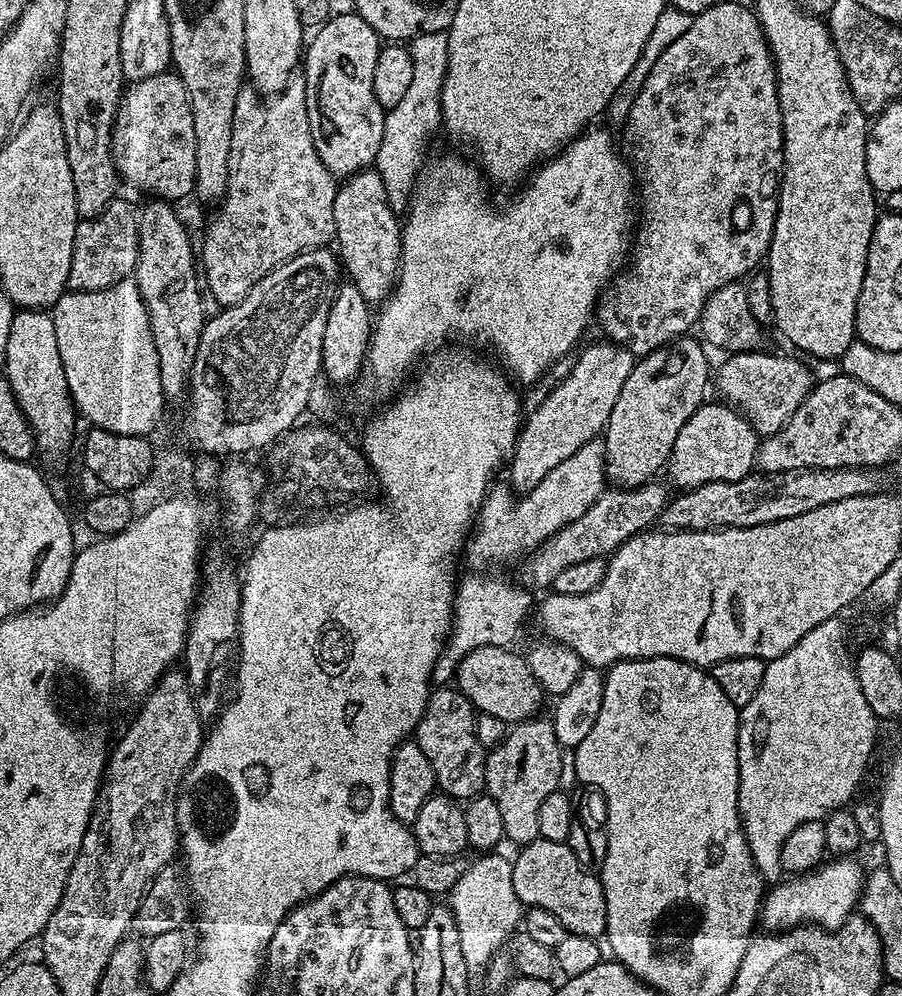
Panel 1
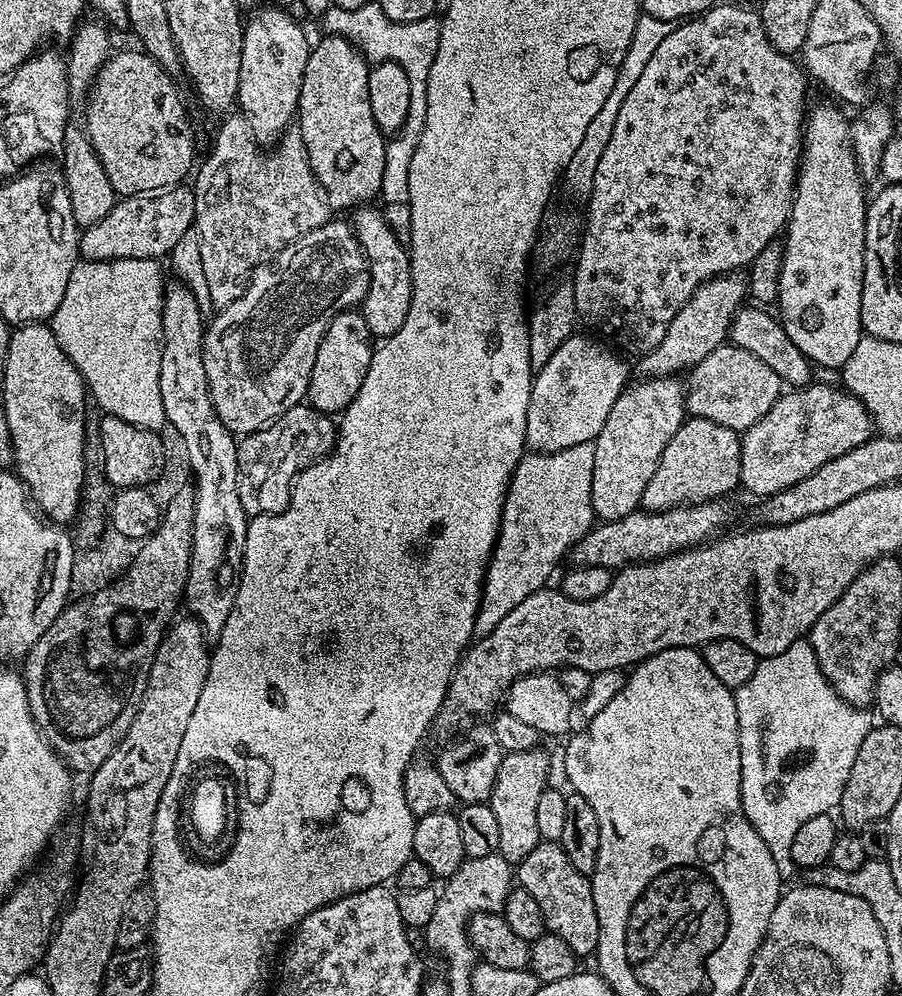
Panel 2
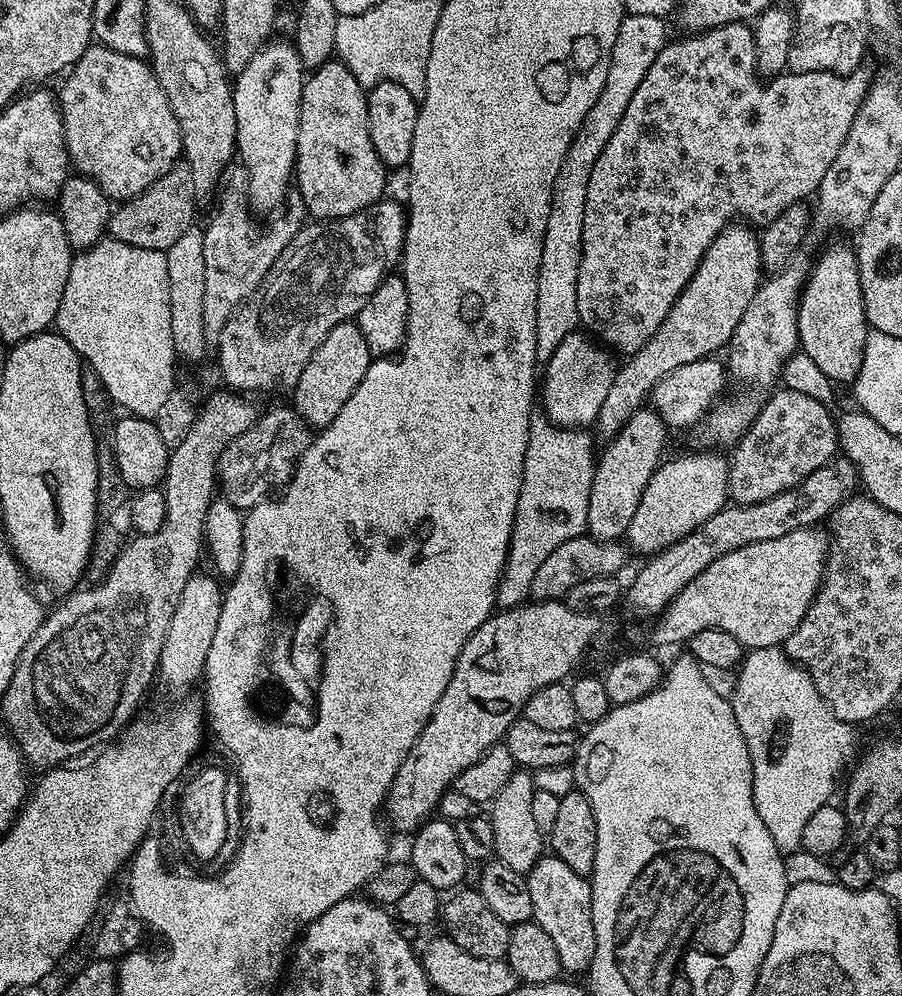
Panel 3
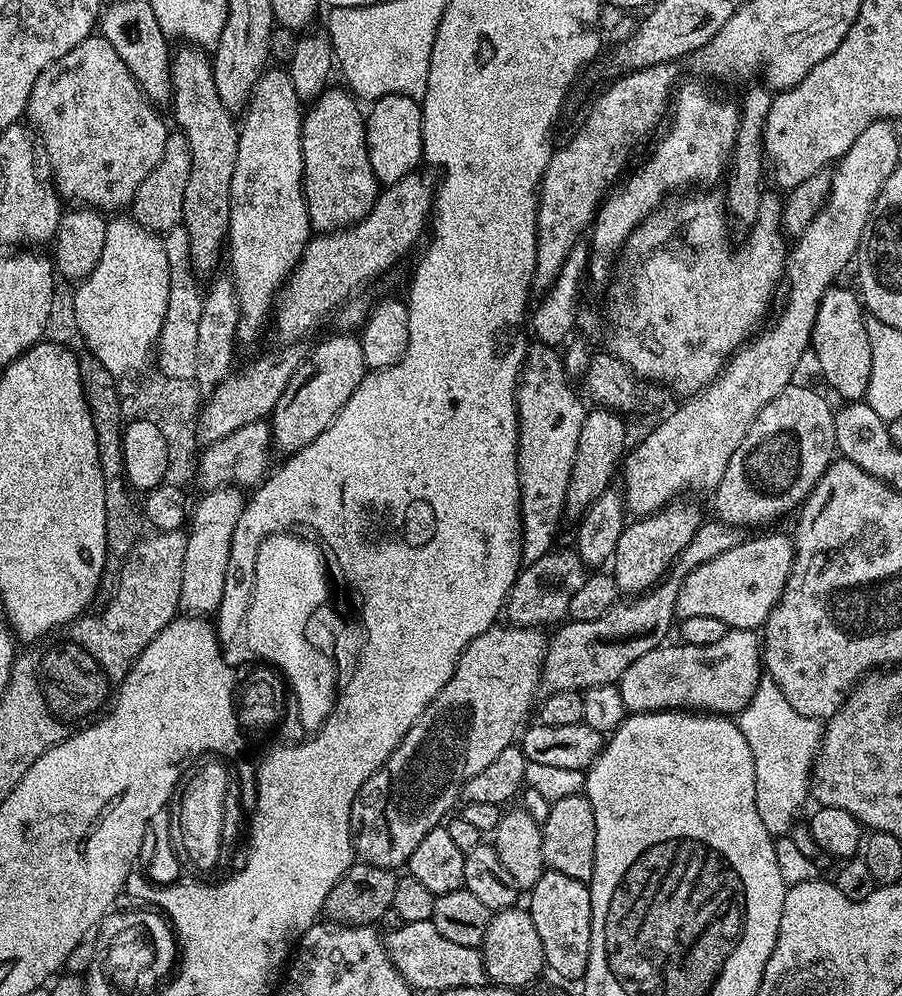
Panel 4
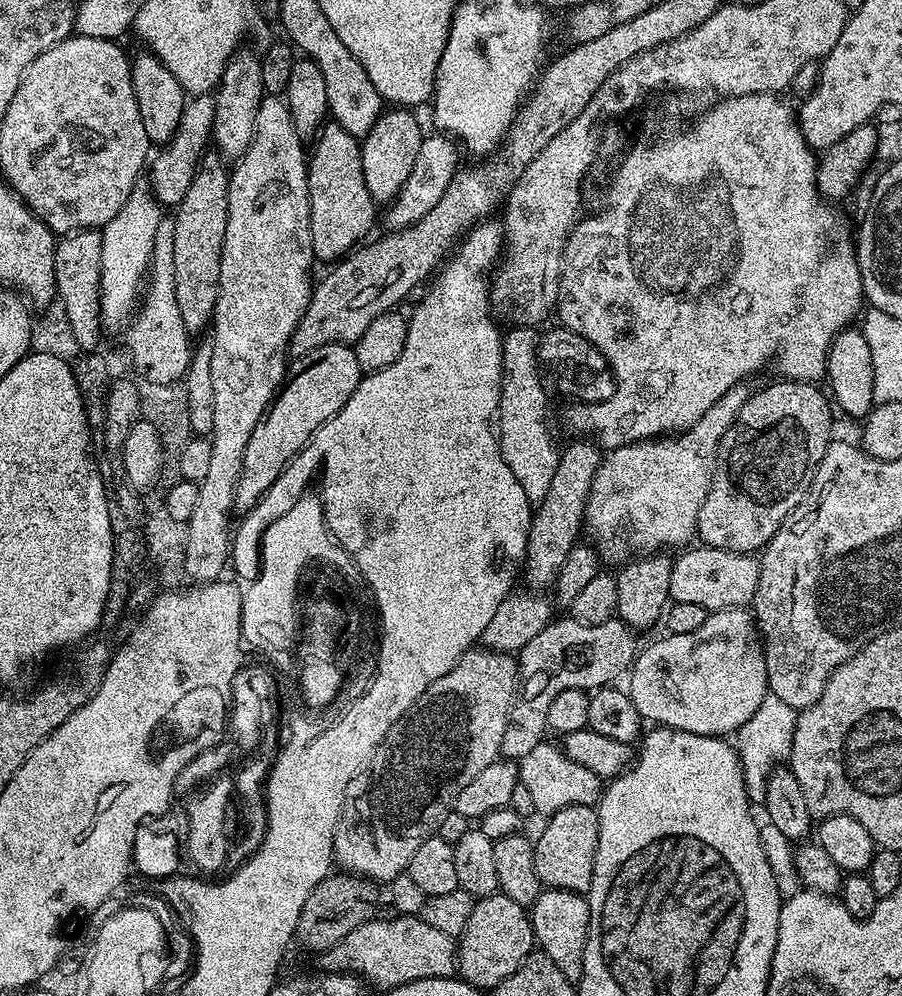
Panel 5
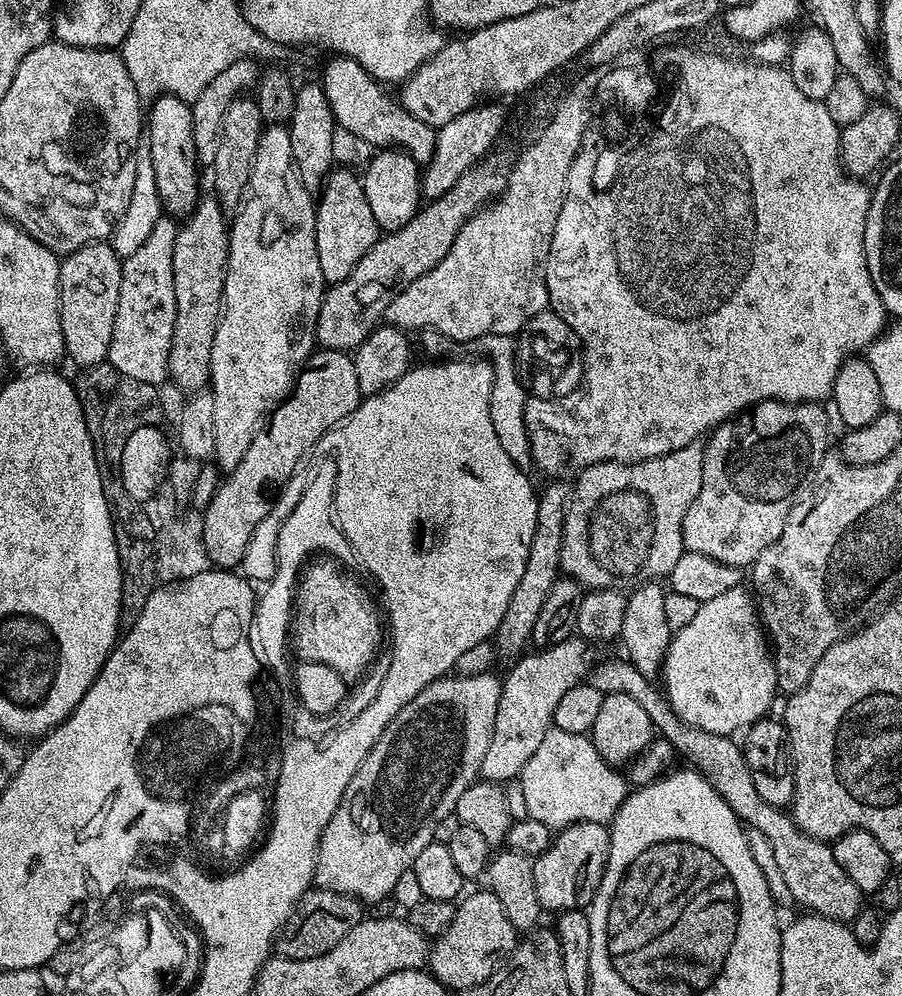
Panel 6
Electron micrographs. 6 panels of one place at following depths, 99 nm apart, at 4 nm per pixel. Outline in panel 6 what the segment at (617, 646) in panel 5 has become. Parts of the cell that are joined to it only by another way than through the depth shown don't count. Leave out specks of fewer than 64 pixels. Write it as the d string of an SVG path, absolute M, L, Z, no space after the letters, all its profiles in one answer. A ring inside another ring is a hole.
M573 634L567 640L557 644L548 644L539 650L529 651L511 665L508 677L503 677L500 686L500 697L498 698L498 714L494 714L494 726L492 727L492 737L490 747L486 749L486 758L482 758L480 776L486 780L497 782L507 782L517 779L521 770L530 762L534 750L538 750L542 738L546 738L546 730L552 727L552 715L554 706L558 706L558 698L570 690L570 686L581 683L591 673L597 663L598 656L589 641Z

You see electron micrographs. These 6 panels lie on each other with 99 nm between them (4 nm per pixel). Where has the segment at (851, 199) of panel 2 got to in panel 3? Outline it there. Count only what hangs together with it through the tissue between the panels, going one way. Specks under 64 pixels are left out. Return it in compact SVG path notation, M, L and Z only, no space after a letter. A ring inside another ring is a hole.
M832 246L817 258L813 268L811 265L802 286L798 310L800 348L814 358L818 370L828 380L848 386L855 381L862 366L869 331L855 251L851 247Z

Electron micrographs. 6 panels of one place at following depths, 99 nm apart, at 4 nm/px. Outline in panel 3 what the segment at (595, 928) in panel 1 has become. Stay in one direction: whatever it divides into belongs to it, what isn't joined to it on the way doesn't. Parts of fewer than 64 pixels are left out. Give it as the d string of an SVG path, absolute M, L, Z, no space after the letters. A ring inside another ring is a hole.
M551 854L541 856L540 861L526 874L530 902L532 903L532 920L554 942L558 949L558 962L567 972L587 973L594 962L594 918L592 917L592 886L585 877L574 874L562 858Z

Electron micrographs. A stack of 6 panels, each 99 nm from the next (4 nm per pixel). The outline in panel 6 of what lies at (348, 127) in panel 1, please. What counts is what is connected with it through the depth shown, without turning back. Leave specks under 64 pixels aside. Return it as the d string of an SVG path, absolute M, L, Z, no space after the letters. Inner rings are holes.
M333 167L328 173L327 180L324 181L323 188L318 193L318 199L315 201L316 206L316 245L318 246L318 266L322 266L322 278L325 285L331 286L342 282L358 262L374 246L374 242L379 240L382 235L382 229L378 222L374 222L374 214L370 211L370 202L366 202L366 190L364 181L359 175L356 176L348 168Z

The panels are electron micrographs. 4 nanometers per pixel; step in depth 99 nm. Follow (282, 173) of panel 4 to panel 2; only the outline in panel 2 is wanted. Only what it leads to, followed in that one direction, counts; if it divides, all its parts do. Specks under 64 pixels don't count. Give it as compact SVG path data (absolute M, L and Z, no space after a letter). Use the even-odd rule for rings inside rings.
M275 6L261 7L247 17L242 42L242 74L238 74L236 104L248 119L248 129L261 146L271 146L288 131L300 106L302 74L306 74L306 62L310 40L300 29L301 21Z

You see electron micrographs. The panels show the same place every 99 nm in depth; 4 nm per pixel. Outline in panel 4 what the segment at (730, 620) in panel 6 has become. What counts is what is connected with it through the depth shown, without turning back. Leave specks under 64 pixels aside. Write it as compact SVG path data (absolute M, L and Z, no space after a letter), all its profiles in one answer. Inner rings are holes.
M725 630L718 642L706 646L672 643L642 654L642 658L620 676L618 687L629 713L691 710L731 717L754 698L754 690L758 690L762 679L762 640L755 631Z

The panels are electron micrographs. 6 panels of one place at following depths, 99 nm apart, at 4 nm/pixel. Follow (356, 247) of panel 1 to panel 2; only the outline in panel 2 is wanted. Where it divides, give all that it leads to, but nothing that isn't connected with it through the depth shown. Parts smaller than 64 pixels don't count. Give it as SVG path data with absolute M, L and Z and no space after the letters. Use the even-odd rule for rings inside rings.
M361 206L351 213L350 227L360 249L364 251L368 269L368 289L362 301L362 311L366 318L366 326L373 338L383 338L398 334L402 330L402 322L406 322L406 314L412 301L412 271L408 261L407 247L396 237L388 220L376 206Z

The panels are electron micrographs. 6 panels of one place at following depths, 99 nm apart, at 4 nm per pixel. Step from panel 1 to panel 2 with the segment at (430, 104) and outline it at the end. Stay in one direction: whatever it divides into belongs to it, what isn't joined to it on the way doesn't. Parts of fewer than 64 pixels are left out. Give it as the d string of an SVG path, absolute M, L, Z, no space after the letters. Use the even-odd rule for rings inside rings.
M366 2L354 10L342 10L335 6L327 8L322 17L324 32L330 36L341 36L353 44L372 64L398 62L402 70L406 70L406 78L410 78L410 114L406 114L406 122L385 143L386 166L382 166L382 186L379 199L388 204L407 205L410 194L410 158L414 158L414 150L418 146L418 138L422 134L422 126L426 126L426 82L430 78L430 66L434 66L434 54L438 54L438 38L440 37L440 20L437 17L422 18L418 22L399 24L380 9L379 3Z

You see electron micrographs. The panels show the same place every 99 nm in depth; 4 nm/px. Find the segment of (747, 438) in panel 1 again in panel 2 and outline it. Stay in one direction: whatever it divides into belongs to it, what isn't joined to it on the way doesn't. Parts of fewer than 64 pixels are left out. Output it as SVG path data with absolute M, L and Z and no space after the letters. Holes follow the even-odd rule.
M697 416L685 419L684 425L670 438L666 450L662 450L662 458L658 458L658 470L654 470L654 478L642 490L640 508L646 512L661 512L677 508L683 504L701 504L704 500L718 500L727 497L727 492L740 488L740 437L741 433L730 430L726 426L718 426L718 422L710 422Z

